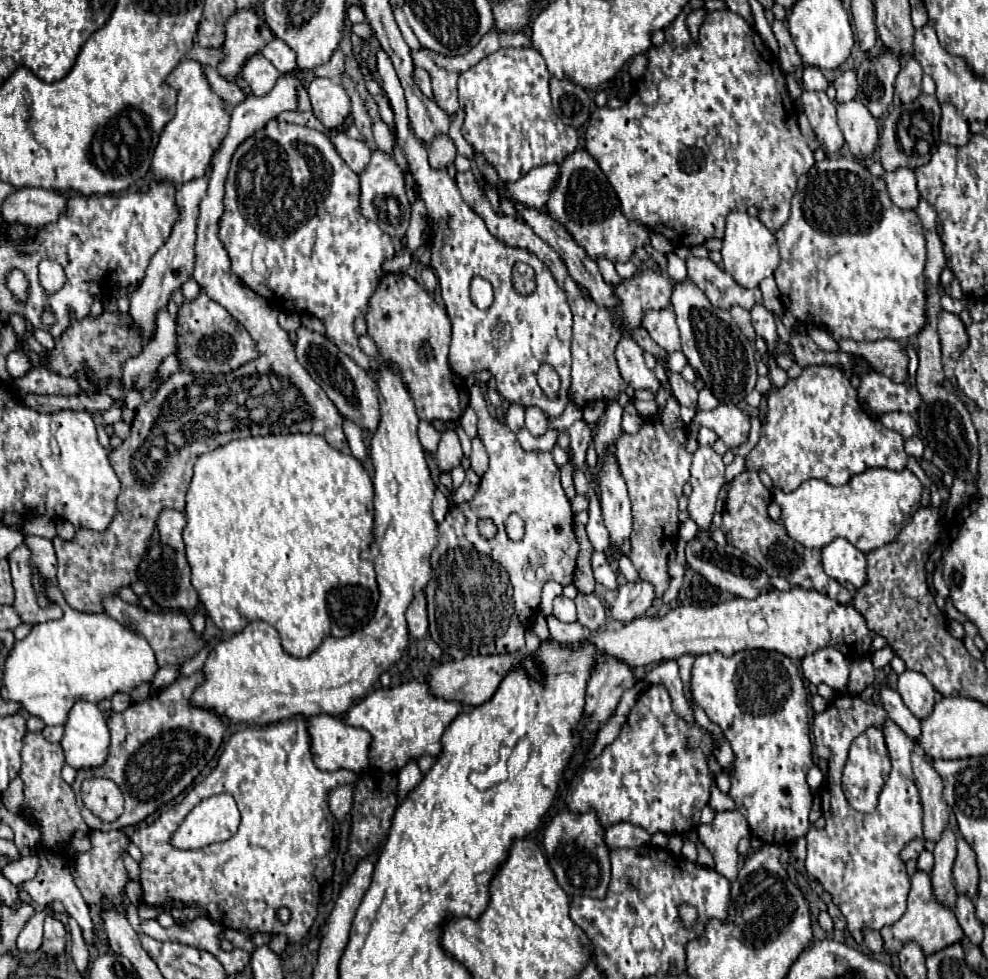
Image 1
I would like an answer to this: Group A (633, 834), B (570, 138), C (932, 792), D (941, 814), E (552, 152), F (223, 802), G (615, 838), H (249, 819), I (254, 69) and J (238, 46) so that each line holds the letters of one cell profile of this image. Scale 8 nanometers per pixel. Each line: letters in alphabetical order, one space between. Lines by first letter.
A G
B E
C D
F
H
I
J

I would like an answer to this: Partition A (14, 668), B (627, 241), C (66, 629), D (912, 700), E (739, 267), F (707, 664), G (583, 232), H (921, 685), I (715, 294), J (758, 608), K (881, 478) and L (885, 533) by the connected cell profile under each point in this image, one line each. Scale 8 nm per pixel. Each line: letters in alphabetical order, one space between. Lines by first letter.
A C
B G
D H
E
F
I
J
K L

